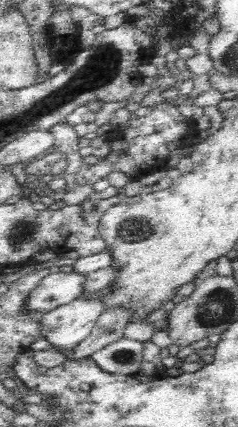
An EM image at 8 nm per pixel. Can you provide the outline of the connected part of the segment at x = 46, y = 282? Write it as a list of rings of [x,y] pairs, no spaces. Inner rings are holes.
[[[59,270],[57,273],[49,273],[31,291],[25,308],[27,310],[41,310],[49,313],[52,309],[73,301],[84,290],[85,274],[83,272]]]

